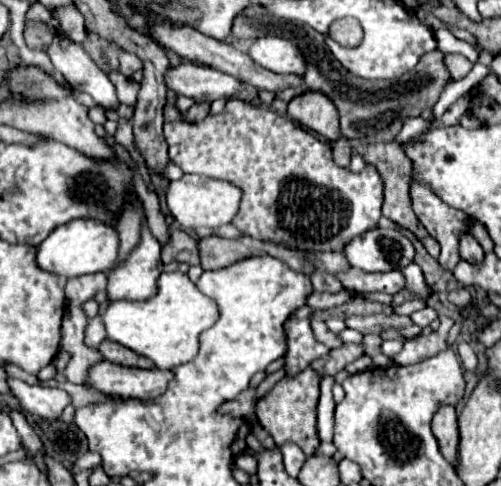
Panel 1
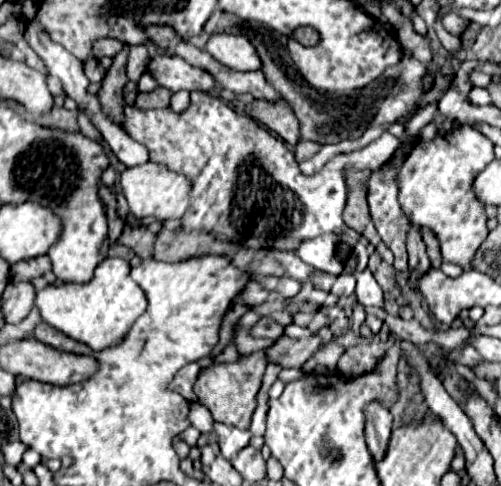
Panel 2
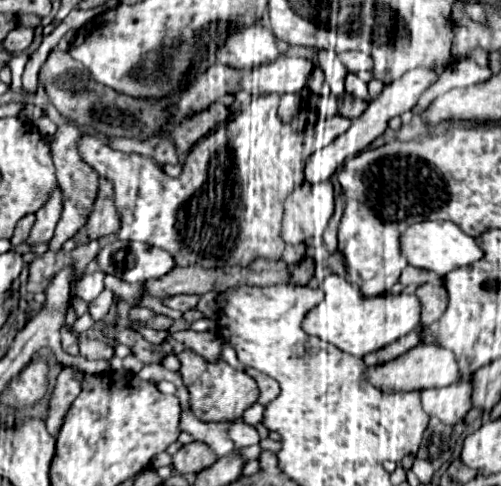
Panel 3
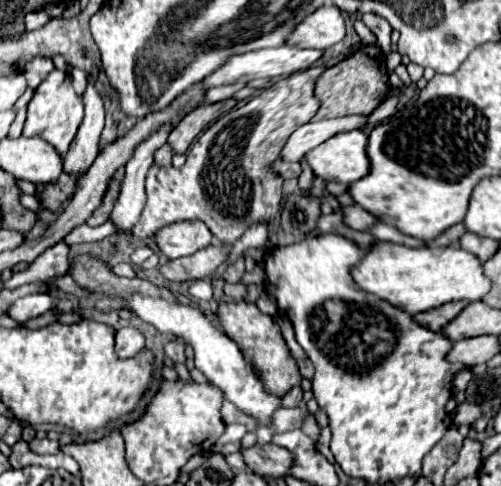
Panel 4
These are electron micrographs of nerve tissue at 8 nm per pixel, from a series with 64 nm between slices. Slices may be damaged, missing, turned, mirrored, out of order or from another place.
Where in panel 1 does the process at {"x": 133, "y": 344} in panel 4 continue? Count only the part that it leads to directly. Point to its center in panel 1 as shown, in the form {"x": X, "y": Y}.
{"x": 445, "y": 421}

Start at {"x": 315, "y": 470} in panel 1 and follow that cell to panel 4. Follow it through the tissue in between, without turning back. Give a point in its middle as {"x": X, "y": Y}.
{"x": 272, "y": 461}

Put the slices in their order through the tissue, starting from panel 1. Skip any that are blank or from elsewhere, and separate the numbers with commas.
1, 2, 3, 4

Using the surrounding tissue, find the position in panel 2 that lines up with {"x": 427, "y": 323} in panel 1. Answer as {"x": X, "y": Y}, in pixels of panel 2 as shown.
{"x": 375, "y": 332}

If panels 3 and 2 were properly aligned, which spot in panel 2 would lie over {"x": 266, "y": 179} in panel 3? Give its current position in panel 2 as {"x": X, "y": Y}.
{"x": 203, "y": 167}

